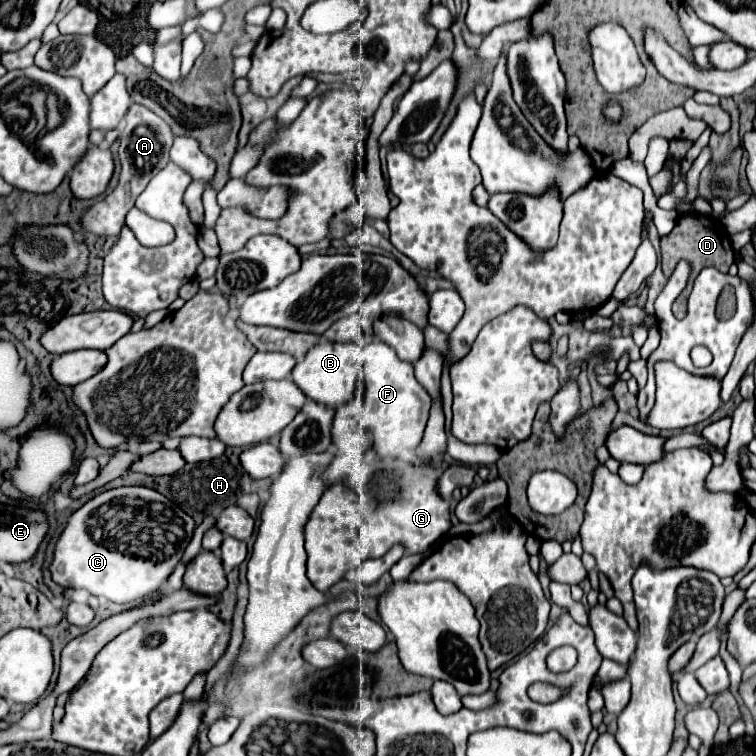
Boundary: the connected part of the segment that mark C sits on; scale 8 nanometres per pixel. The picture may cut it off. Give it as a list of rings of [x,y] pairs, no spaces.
[[[152,488],[106,490],[68,518],[54,546],[50,574],[62,588],[84,588],[92,596],[116,604],[142,602],[162,588],[180,562],[192,532],[194,520]]]

